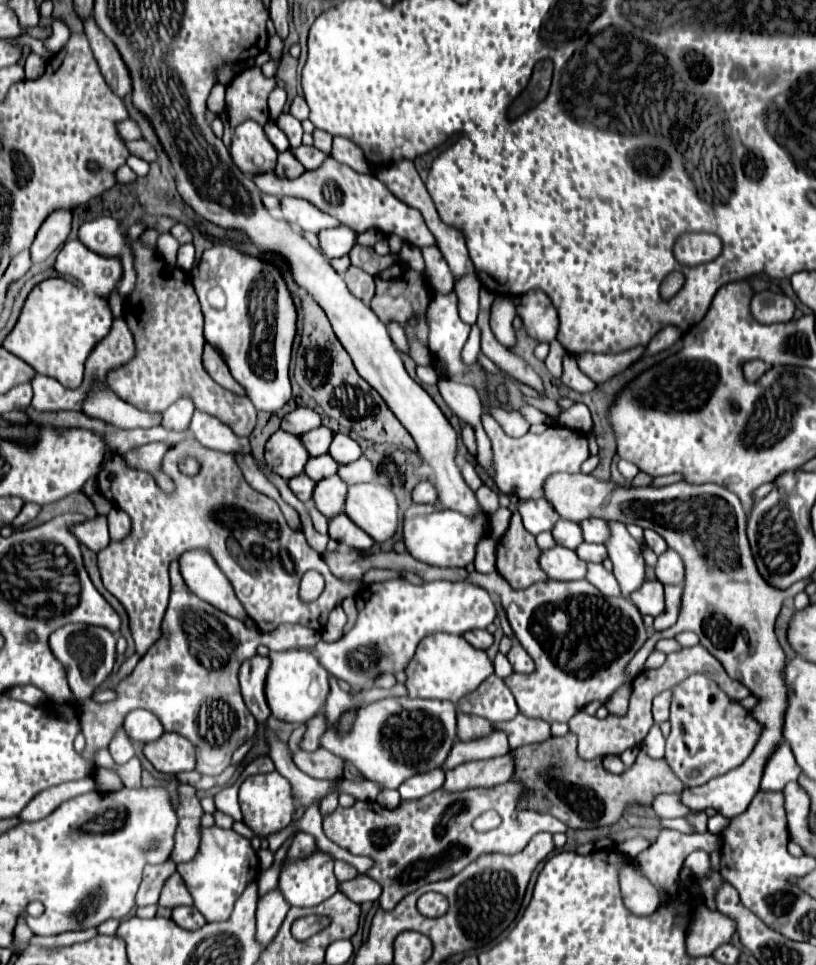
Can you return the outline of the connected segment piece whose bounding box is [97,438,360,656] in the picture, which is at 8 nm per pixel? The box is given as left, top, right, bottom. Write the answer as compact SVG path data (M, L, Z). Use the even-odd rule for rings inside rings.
M194 438L178 444L164 456L164 472L176 482L176 490L170 496L156 486L150 474L128 468L118 454L112 454L102 466L98 474L100 492L130 516L132 532L124 540L110 540L110 544L98 552L98 568L104 588L126 608L130 632L140 656L160 638L160 624L170 594L168 566L186 550L202 548L212 554L220 570L232 582L248 616L262 632L270 632L286 622L320 632L332 608L344 598L354 596L360 586L360 582L342 582L332 576L322 556L308 546L302 530L292 530L280 506L244 480L234 454L204 448ZM184 456L198 460L200 472L196 476L186 476L178 470L178 460ZM308 570L318 570L326 580L326 588L318 600L304 604L298 598L298 586L302 574Z

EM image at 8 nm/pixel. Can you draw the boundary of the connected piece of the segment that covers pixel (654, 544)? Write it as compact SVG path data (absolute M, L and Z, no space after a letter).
M644 530L644 536L646 536L646 544L654 550L654 554L662 554L662 552L666 552L668 550L668 546L666 546L666 542L664 542L664 538L660 536L660 534L656 534L654 530Z

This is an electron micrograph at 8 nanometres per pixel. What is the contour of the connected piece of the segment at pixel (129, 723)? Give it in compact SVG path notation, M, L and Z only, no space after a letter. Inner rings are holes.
M146 710L130 712L124 720L124 730L128 732L132 740L138 740L138 742L156 740L164 732L160 720L152 712L146 712Z

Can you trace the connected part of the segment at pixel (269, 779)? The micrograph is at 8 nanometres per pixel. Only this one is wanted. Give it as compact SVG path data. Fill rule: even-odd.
M270 772L270 774L254 774L248 776L238 792L238 802L242 808L242 822L258 836L258 838L266 838L270 834L276 834L280 830L284 830L290 822L292 822L292 814L294 814L294 796L292 796L292 786L288 784L288 780L284 780L284 776L280 776L278 772Z

